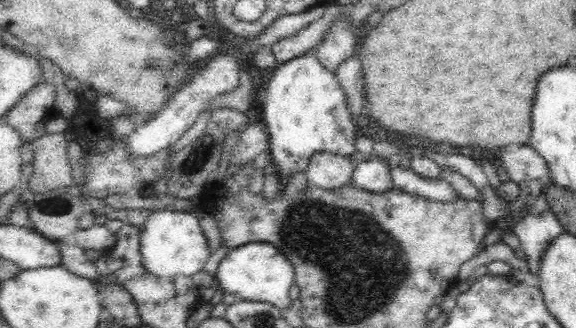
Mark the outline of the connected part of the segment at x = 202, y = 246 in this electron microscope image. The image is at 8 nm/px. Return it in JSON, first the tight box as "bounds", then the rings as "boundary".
{"bounds":[139,208,210,277],"boundary":[[[171,208],[151,212],[140,226],[139,250],[147,273],[154,277],[175,277],[179,274],[192,277],[202,272],[210,258],[209,243],[193,212],[171,211]]]}

